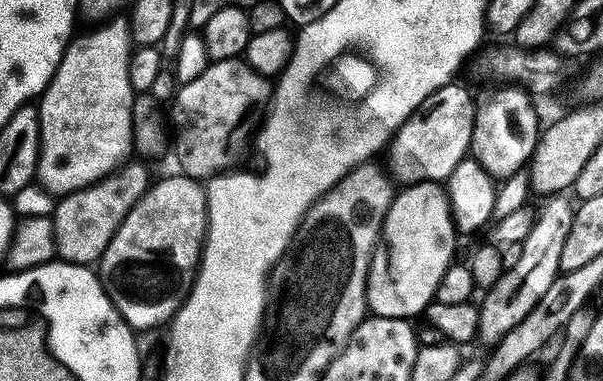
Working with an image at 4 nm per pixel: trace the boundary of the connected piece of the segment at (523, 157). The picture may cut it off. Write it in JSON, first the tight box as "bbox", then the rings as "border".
{"bbox":[470,87,541,179],"border":[[[499,87],[488,101],[480,100],[475,111],[470,156],[481,163],[483,170],[493,179],[506,179],[524,172],[535,154],[541,124],[535,114],[535,105],[523,87]]]}

